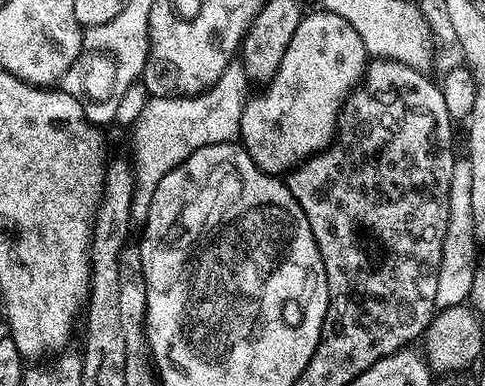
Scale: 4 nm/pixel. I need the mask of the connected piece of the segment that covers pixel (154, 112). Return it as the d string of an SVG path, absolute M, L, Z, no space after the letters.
M232 61L221 73L219 80L200 95L189 95L181 99L151 97L139 111L135 128L131 131L131 155L129 162L135 176L135 188L131 201L131 222L142 225L149 217L149 205L153 193L165 177L165 173L181 165L197 149L205 145L234 143L239 139L241 113L248 98L249 80L242 62Z

